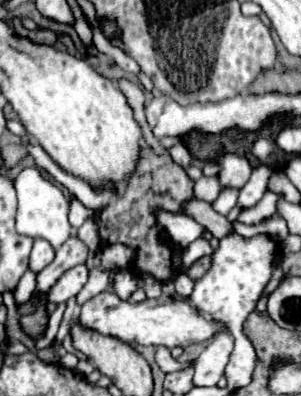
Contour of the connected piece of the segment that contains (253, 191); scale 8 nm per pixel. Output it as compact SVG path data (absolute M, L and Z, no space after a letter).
M258 165L258 167L252 171L250 181L240 189L240 197L238 197L236 207L228 213L228 219L230 219L230 221L236 221L242 211L252 209L252 207L262 199L262 195L266 193L266 185L268 185L270 175L272 175L272 169L270 169L268 165Z

